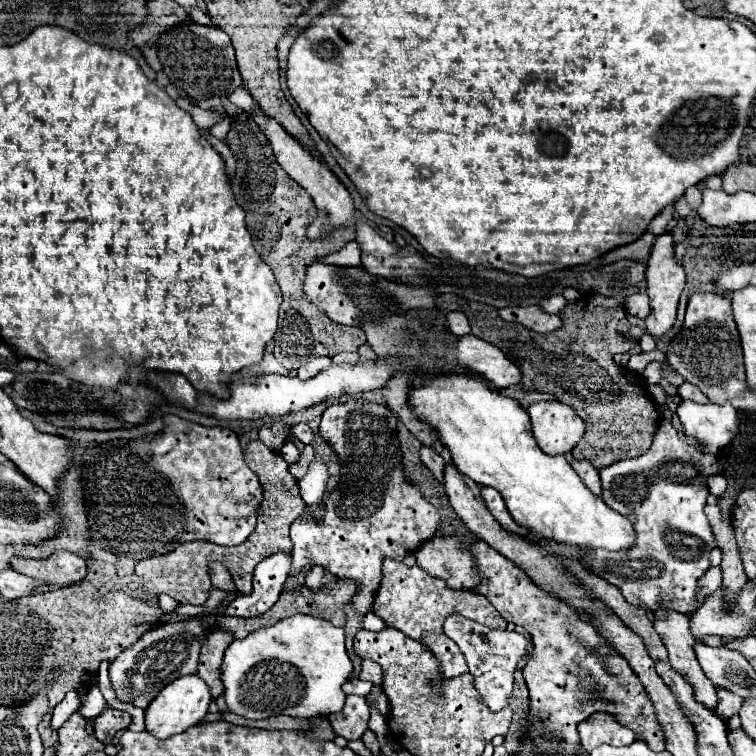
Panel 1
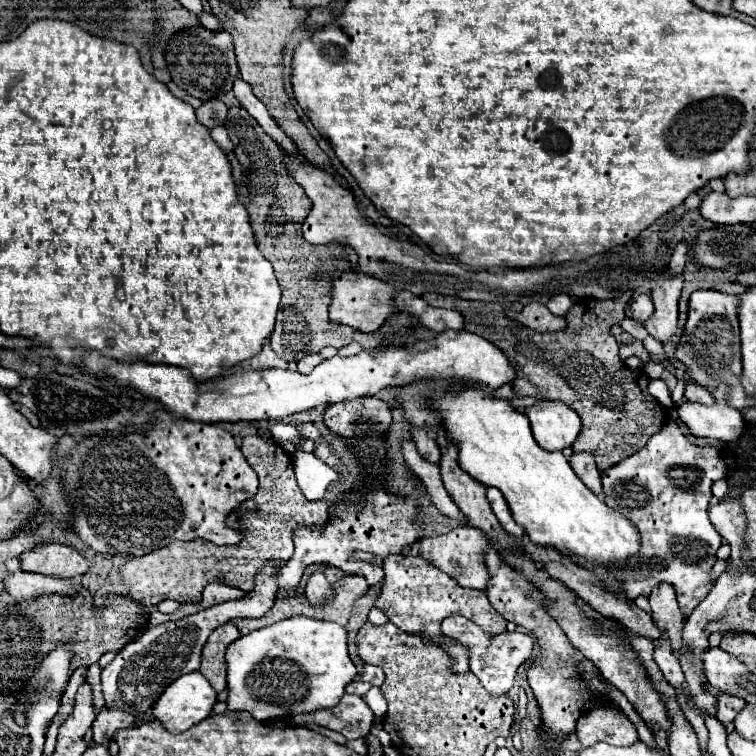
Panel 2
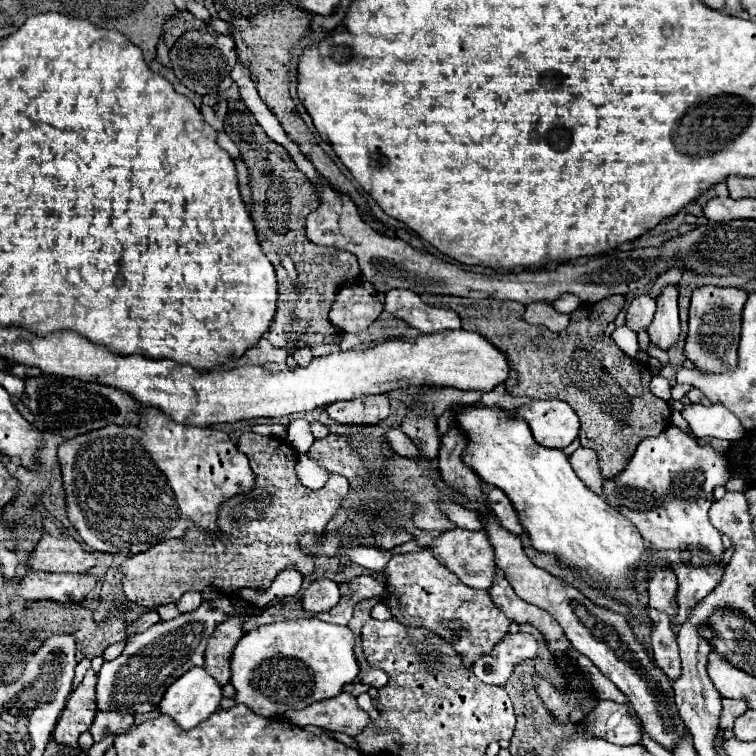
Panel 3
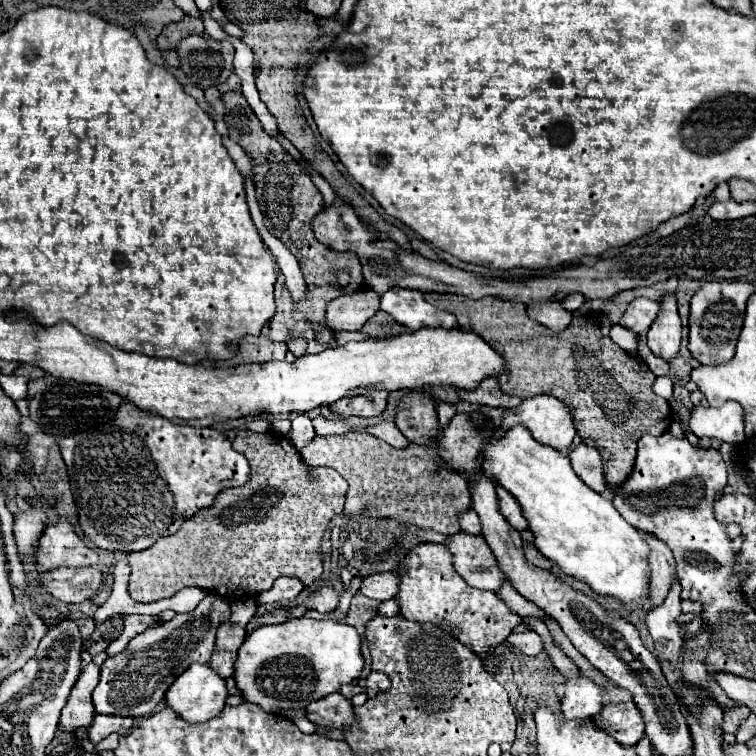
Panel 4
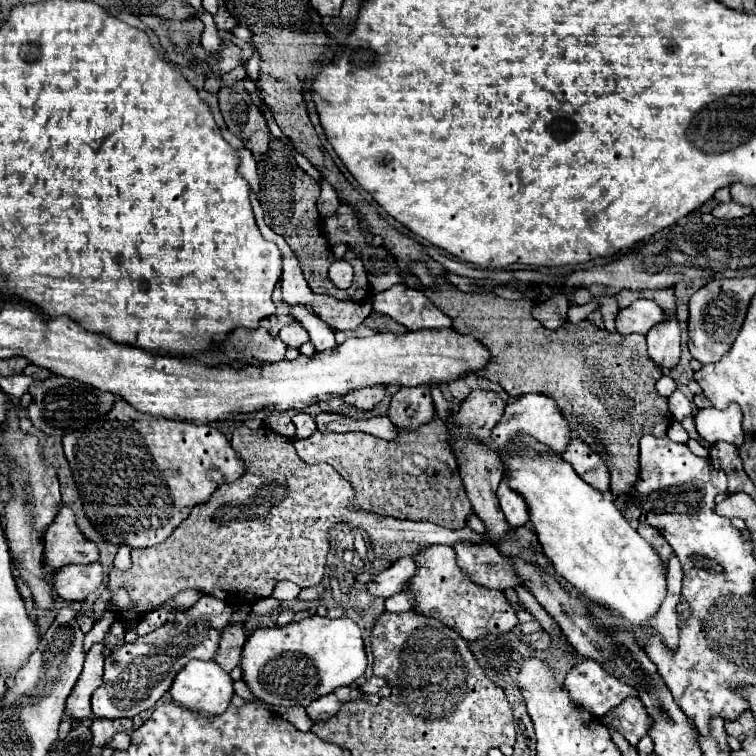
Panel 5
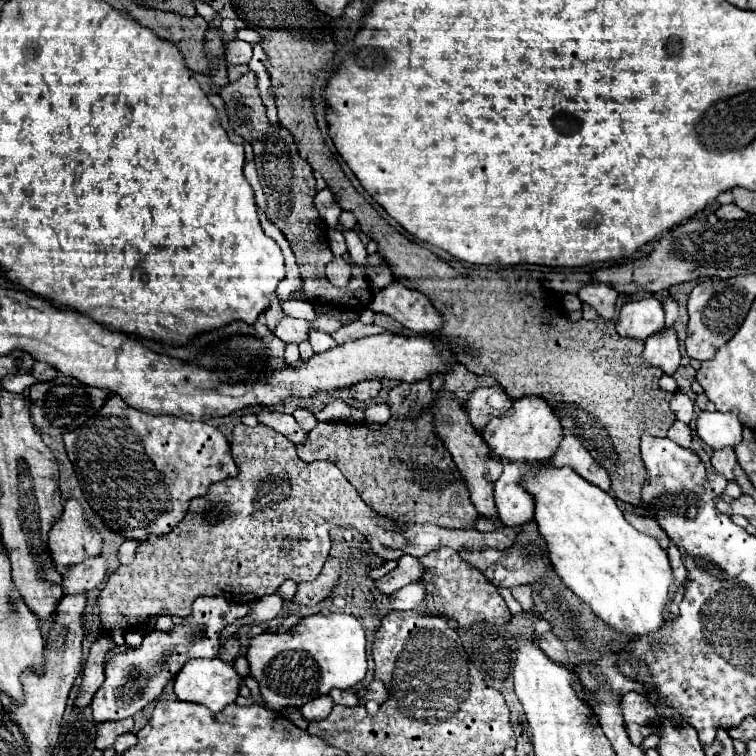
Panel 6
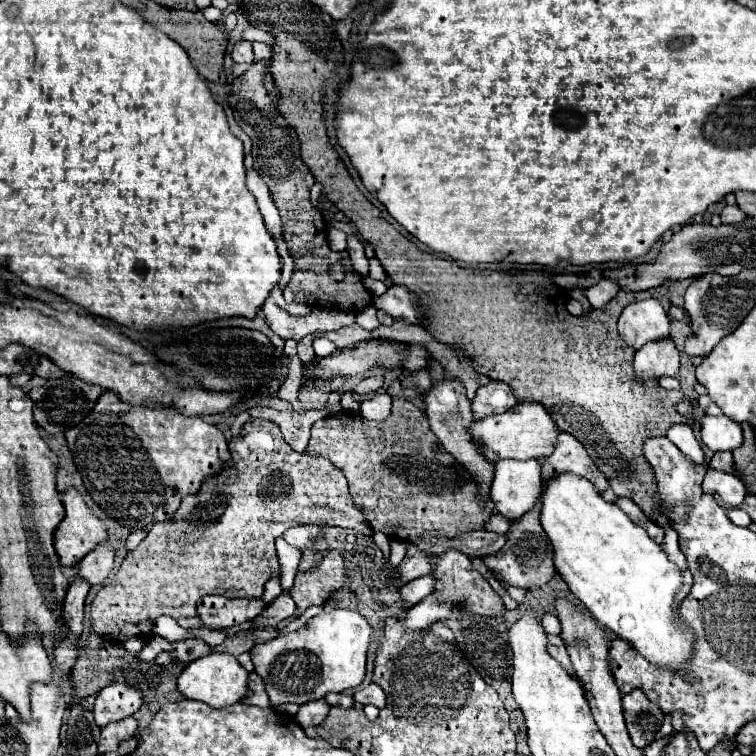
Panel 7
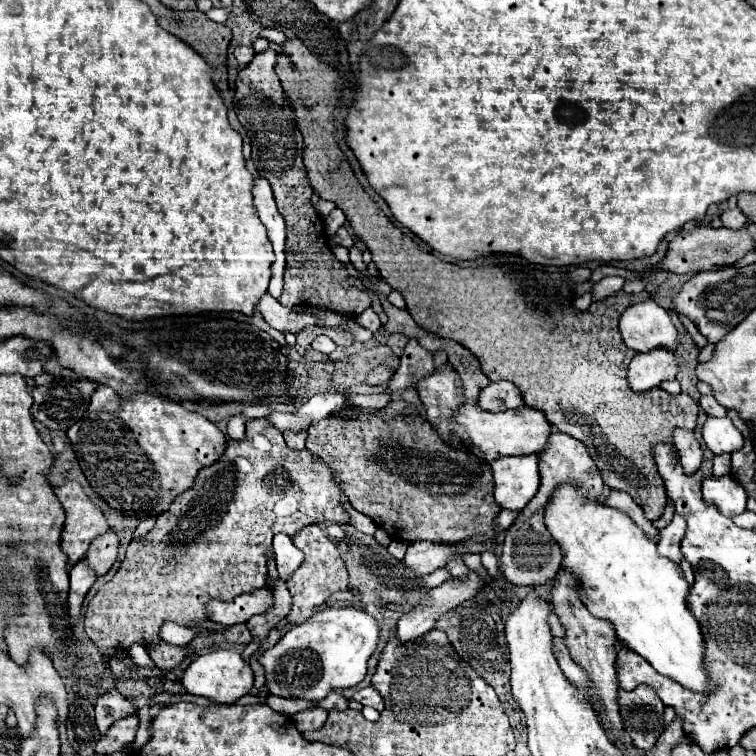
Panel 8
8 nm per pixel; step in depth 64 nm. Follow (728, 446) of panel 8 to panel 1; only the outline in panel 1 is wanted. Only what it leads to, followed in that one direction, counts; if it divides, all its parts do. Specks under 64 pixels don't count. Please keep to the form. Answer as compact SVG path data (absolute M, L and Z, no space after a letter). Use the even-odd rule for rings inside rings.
M684 400L676 412L684 434L696 438L706 454L718 454L738 432L738 412L728 402L718 406Z

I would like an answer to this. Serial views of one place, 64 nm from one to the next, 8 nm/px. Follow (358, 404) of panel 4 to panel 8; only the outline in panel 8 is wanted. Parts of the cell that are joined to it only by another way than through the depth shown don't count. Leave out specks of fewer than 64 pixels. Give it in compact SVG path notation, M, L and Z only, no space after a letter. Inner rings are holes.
M380 364L378 368L374 368L374 370L368 374L368 378L366 378L366 384L368 384L368 386L386 384L390 378L392 378L392 372L390 372L390 368L388 368L388 366L384 366L384 364Z

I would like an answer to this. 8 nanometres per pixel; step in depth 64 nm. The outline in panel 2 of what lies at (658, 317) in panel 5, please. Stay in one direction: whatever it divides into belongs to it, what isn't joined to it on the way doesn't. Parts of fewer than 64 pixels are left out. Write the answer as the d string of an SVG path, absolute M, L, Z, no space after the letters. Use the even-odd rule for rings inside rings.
M640 294L638 298L634 298L632 304L630 304L630 312L632 312L634 320L646 322L650 318L650 314L654 312L654 304L652 304L650 296L648 294Z

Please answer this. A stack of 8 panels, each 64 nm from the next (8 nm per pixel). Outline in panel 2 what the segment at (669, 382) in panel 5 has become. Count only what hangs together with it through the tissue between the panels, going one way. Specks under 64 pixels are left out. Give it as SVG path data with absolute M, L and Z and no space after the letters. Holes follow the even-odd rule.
M650 380L650 384L648 384L648 392L664 406L664 408L672 408L674 404L672 404L672 400L670 400L670 392L668 392L668 388L666 388L666 384L662 382L662 380Z

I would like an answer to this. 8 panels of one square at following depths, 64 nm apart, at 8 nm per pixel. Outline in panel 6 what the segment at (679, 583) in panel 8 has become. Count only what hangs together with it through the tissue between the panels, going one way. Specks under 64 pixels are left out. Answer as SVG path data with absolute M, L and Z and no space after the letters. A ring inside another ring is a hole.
M532 464L532 470L522 478L522 486L534 496L534 522L546 540L552 568L564 584L574 590L582 602L590 604L596 616L620 632L646 636L660 630L664 626L662 612L668 602L668 588L674 580L668 556L660 544L628 524L616 500L608 492L586 482L572 468Z

